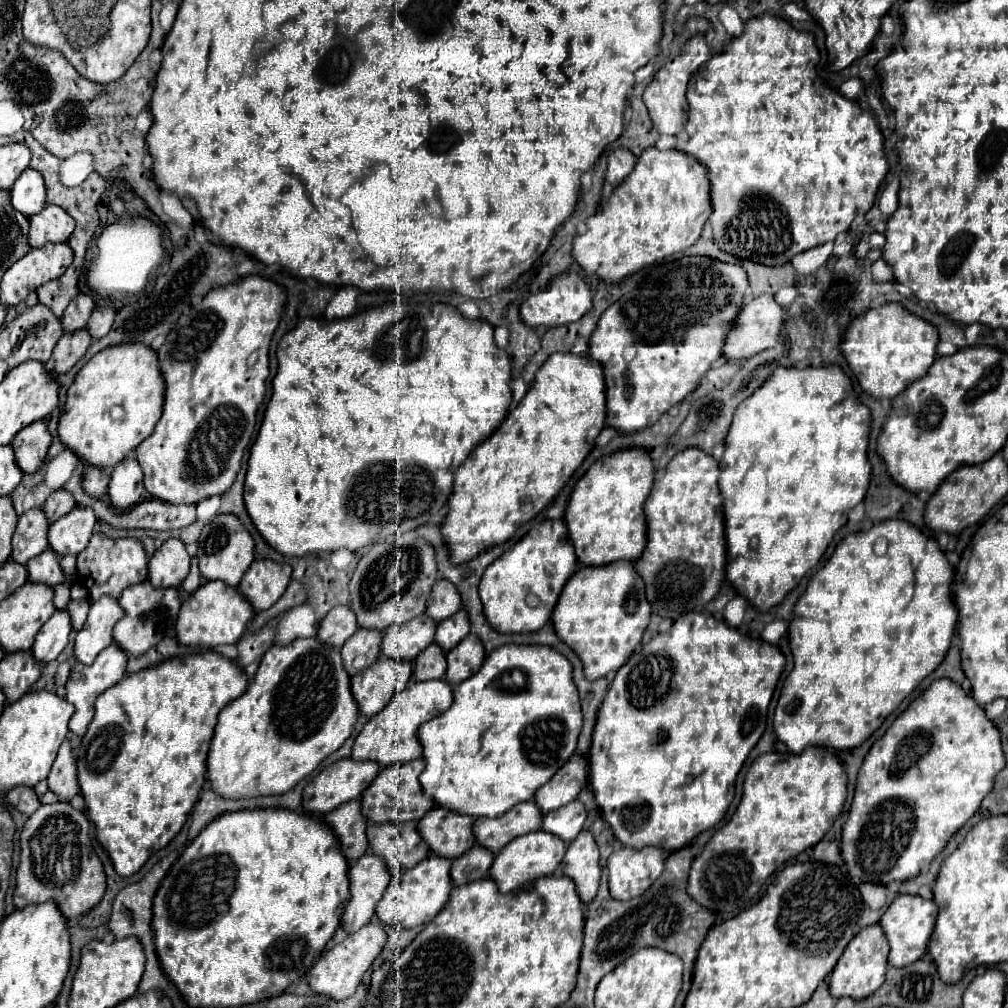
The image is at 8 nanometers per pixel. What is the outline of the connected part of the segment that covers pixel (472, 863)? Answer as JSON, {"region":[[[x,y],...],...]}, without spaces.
{"region":[[[474,845],[470,851],[466,851],[466,855],[452,861],[450,877],[454,879],[454,885],[462,885],[462,883],[470,883],[474,879],[486,877],[492,865],[492,859],[494,855],[490,851]]]}

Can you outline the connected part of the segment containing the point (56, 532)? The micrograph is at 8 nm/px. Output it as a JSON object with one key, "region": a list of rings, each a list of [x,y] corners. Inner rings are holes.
{"region":[[[74,507],[68,515],[60,517],[48,531],[48,543],[54,553],[78,555],[86,549],[96,527],[96,515],[90,507]]]}

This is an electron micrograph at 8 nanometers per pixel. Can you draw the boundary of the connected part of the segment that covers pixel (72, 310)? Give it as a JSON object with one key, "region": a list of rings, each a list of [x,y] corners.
{"region":[[[78,295],[64,311],[62,315],[62,329],[64,333],[74,333],[78,329],[84,329],[94,309],[94,301],[90,295]]]}

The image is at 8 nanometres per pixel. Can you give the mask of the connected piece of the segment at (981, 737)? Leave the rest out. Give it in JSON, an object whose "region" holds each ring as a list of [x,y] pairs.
{"region":[[[932,681],[930,687],[894,719],[884,737],[872,745],[858,771],[852,807],[842,825],[840,845],[840,855],[850,875],[876,885],[916,877],[922,863],[930,863],[944,849],[946,841],[974,815],[1002,769],[1004,753],[1000,733],[986,717],[984,709],[954,681]]]}

